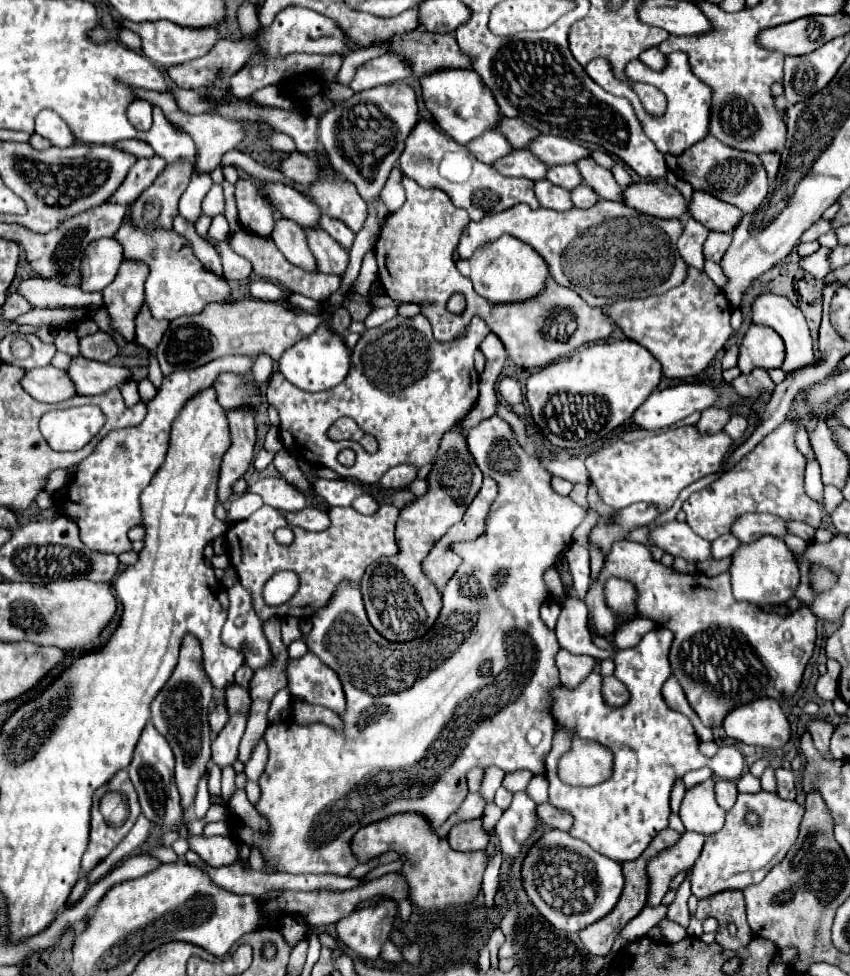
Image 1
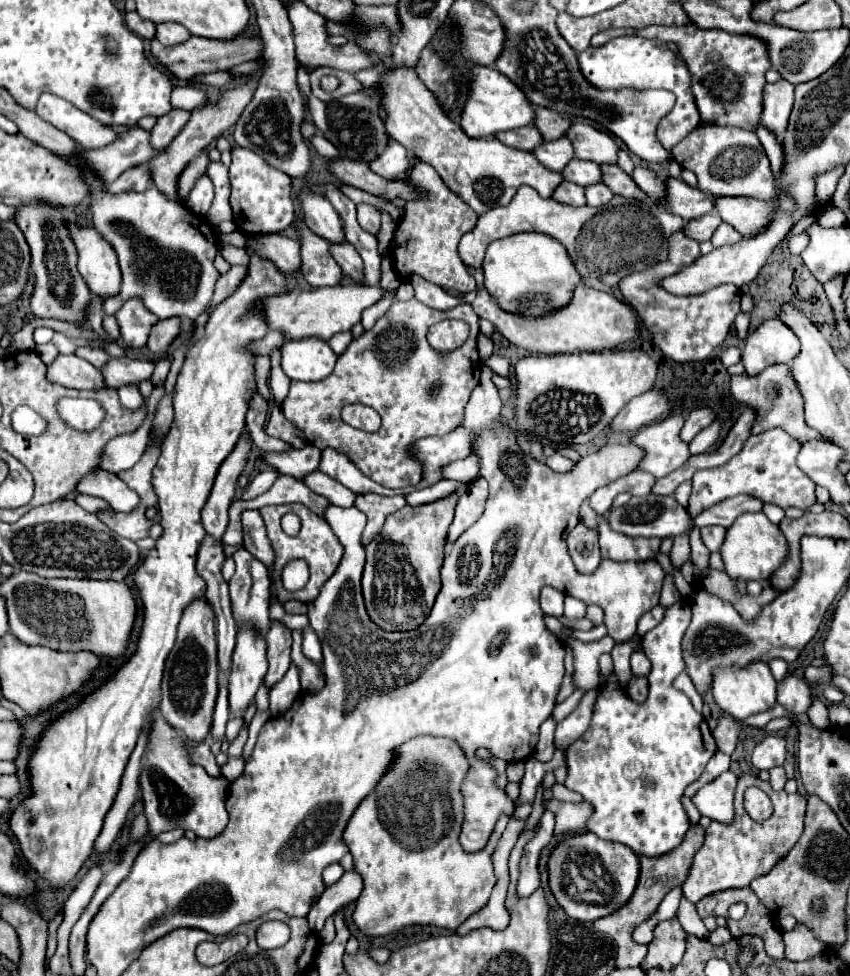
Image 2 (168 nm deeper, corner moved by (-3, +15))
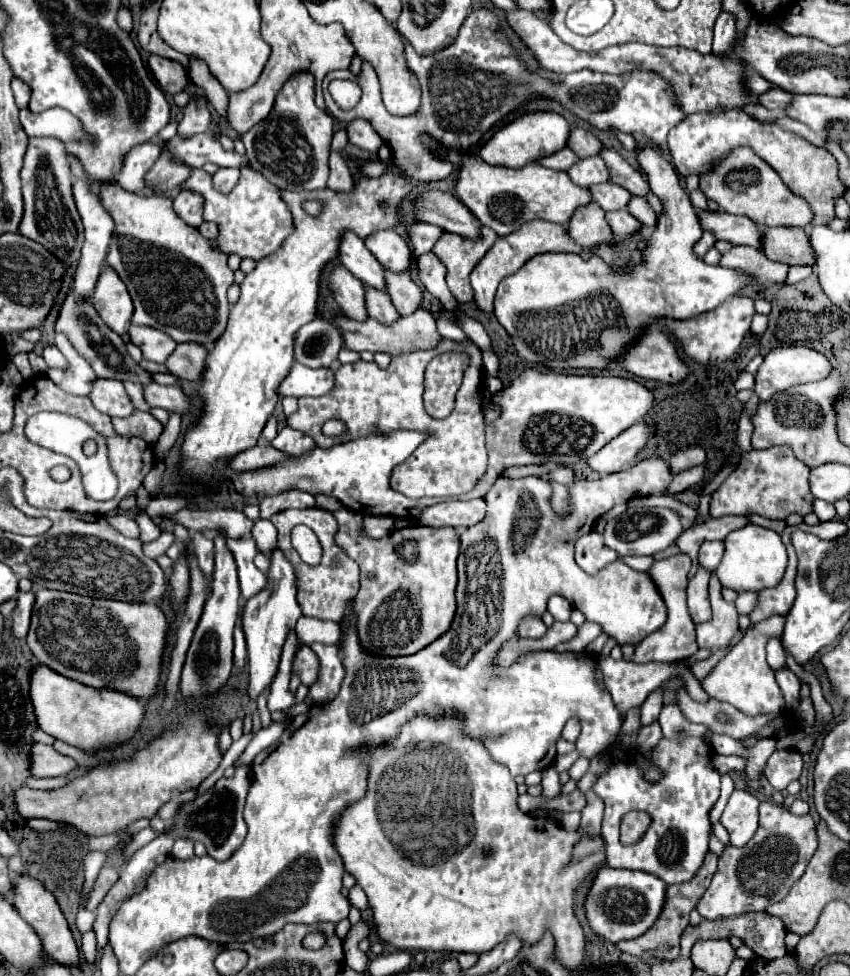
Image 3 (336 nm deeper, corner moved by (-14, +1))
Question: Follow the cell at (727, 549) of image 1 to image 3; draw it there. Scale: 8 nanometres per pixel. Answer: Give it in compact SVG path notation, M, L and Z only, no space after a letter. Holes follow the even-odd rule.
M704 542L698 552L698 564L708 570L716 570L724 554L724 542Z

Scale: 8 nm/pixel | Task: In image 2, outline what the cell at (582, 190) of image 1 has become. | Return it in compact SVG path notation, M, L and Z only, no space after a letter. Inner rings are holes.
M603 182L593 184L591 188L585 188L585 194L587 194L587 204L589 206L603 206L613 198L613 192Z

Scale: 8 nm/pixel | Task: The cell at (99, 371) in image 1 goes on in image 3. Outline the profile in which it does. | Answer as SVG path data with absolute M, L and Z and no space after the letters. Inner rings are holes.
M150 382L150 386L144 386L144 400L150 406L160 406L164 410L176 410L180 414L188 410L188 398L178 386L160 386L156 382Z

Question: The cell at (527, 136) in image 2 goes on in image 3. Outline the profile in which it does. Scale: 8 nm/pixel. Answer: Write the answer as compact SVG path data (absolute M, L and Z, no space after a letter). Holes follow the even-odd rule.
M566 148L566 150L558 150L558 154L550 154L550 158L540 158L538 164L554 170L568 170L576 160L578 156L570 148Z

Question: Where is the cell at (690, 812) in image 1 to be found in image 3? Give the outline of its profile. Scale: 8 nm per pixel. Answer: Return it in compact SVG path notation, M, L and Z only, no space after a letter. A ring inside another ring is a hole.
M734 790L724 812L720 824L730 834L732 846L746 846L758 828L758 804L760 800L746 790Z

